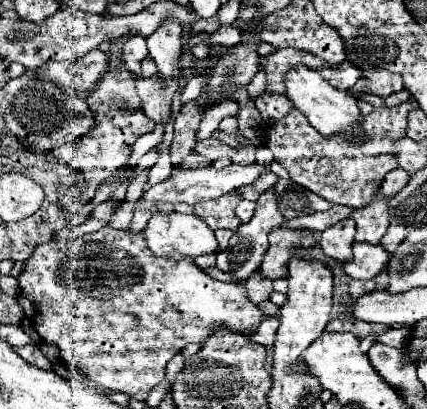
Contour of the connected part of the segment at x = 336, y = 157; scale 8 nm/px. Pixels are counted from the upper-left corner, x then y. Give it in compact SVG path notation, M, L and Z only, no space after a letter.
M409 102L395 108L375 108L373 114L363 118L363 144L351 144L343 136L319 136L299 110L291 110L281 122L267 128L267 148L295 184L309 188L333 204L363 208L375 198L387 172L397 168L393 144L405 138L411 108Z

